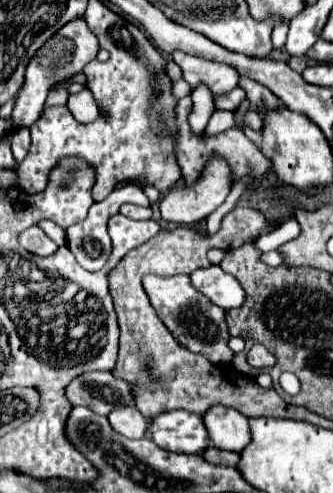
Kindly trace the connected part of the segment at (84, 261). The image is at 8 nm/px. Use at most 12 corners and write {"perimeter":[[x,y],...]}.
{"perimeter":[[115,189],[87,221],[67,227],[67,247],[87,271],[111,255],[107,221],[125,203],[149,205],[143,189]]}

